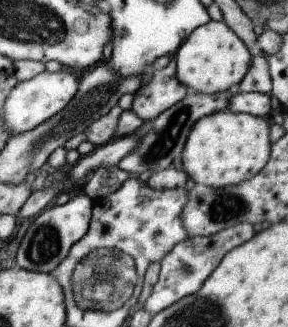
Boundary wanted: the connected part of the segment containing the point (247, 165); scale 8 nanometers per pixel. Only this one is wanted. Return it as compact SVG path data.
M229 109L205 115L195 123L182 151L182 170L196 184L205 187L239 185L255 177L271 157L272 141L269 118L247 113L233 113Z

